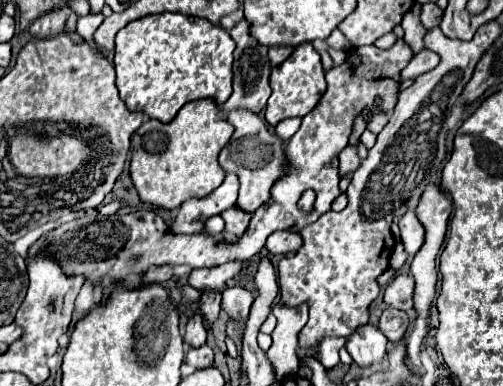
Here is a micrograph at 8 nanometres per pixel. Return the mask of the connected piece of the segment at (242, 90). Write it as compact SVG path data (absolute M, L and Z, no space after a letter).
M244 20L238 22L236 28L232 28L230 36L236 42L236 50L234 50L234 92L222 104L222 110L232 112L238 108L244 108L244 110L250 110L254 114L260 114L266 108L266 100L270 96L270 86L268 86L270 62L268 62L268 54L266 54L268 48L260 46L258 42L252 42L252 38L248 38L248 24Z

